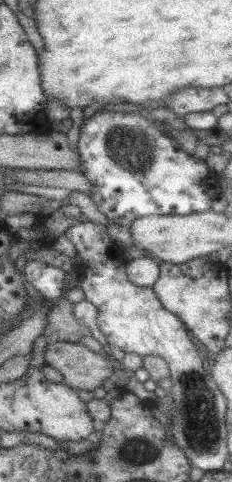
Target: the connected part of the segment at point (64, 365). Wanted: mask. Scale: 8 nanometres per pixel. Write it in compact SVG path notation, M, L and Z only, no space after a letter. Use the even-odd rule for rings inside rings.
M48 341L44 353L46 363L59 371L64 382L77 391L103 388L105 380L113 380L112 362L83 343Z

